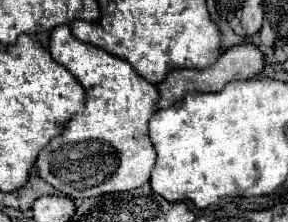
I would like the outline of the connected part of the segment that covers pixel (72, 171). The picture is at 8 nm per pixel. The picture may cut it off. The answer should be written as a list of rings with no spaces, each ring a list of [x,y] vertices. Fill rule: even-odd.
[[[66,24],[50,32],[48,50],[82,84],[86,108],[72,116],[64,132],[40,150],[36,158],[40,178],[70,198],[124,192],[146,184],[156,160],[146,132],[158,102],[156,86],[142,80],[126,60],[118,60],[102,48],[80,42]]]

